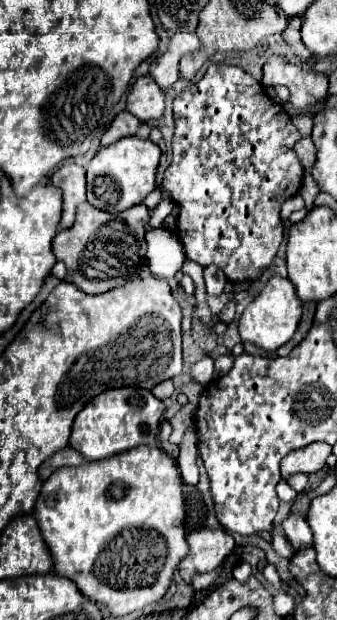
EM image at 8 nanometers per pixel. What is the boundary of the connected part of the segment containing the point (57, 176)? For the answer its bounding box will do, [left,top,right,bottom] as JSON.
[50,162,86,228]

